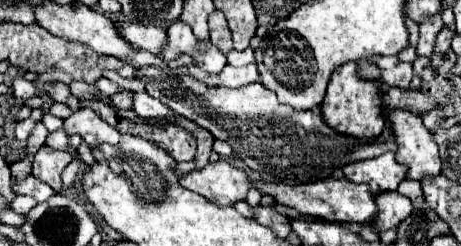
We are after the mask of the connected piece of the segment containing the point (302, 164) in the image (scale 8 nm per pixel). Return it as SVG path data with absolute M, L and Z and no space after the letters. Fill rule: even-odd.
M189 56L167 62L173 66L173 76L161 76L161 72L155 68L149 68L149 72L137 70L135 76L145 80L147 94L161 100L177 114L197 122L215 138L229 142L235 156L239 156L251 170L271 176L273 182L305 184L329 178L337 168L345 164L397 150L397 140L389 124L385 124L383 132L371 142L347 136L333 130L315 110L295 110L287 104L281 104L277 94L265 88L261 82L253 82L235 90L225 86L211 88L187 74L187 64L191 62L193 60L189 60ZM179 66L183 68L181 76L177 76Z

